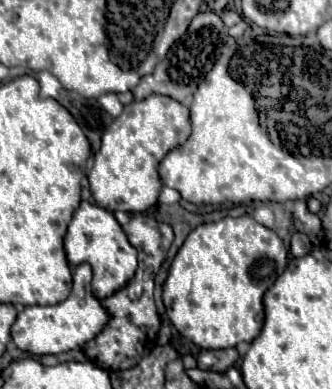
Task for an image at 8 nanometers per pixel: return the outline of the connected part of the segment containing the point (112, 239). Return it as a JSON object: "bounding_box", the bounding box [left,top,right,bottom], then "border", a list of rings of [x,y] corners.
{"bounding_box":[65,201,137,299],"border":[[[83,201],[79,209],[73,213],[73,219],[65,235],[65,255],[71,267],[77,267],[81,263],[89,263],[93,267],[93,295],[97,299],[115,295],[133,279],[137,271],[137,251],[127,241],[113,213],[89,201]]]}

